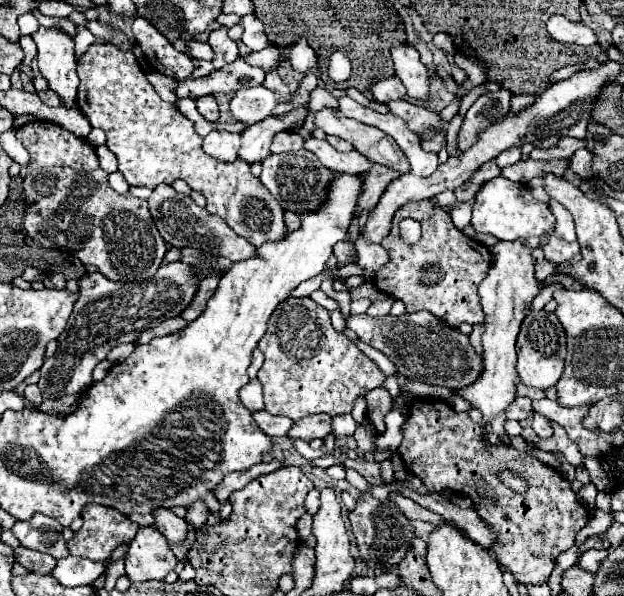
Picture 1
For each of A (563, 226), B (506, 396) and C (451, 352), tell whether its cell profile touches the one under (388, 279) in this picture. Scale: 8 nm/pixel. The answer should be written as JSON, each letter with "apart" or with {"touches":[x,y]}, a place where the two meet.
{"A":"apart","B":{"touches":[481,282]},"C":{"touches":[435,316]}}

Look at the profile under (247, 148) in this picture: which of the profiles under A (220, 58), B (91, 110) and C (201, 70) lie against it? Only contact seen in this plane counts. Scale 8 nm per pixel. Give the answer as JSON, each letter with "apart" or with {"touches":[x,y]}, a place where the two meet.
{"A":"apart","B":{"touches":[243,161]},"C":"apart"}

